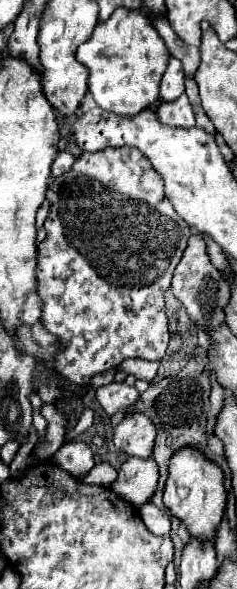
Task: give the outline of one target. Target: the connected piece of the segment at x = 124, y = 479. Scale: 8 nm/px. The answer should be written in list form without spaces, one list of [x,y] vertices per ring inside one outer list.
[[[128,457],[120,471],[118,479],[110,485],[114,493],[118,493],[122,499],[126,499],[132,507],[140,509],[142,505],[152,501],[152,495],[158,485],[158,465],[154,459],[138,459],[138,457]]]

